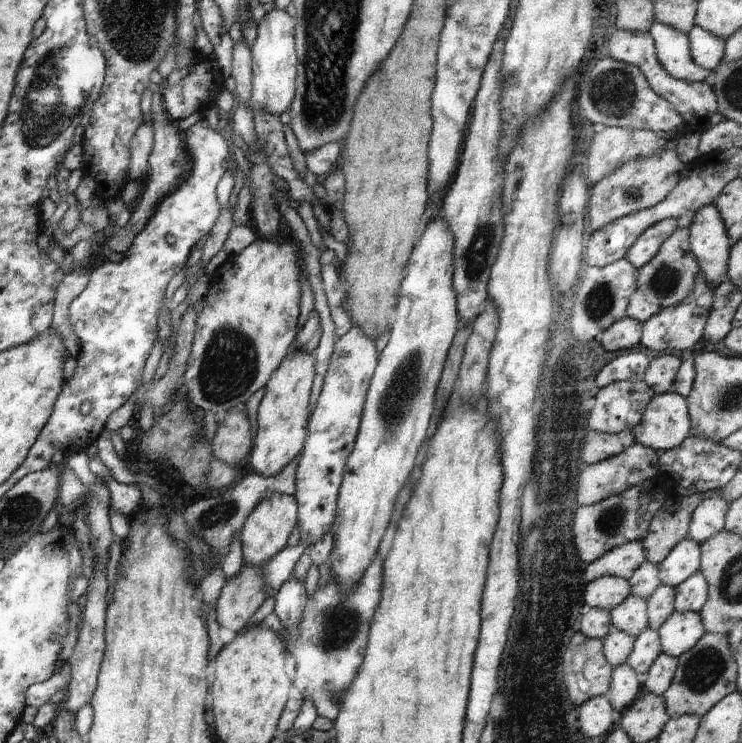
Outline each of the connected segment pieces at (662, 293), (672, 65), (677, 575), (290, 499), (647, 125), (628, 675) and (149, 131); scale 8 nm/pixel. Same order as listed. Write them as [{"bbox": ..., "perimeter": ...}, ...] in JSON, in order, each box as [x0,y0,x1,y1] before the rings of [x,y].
[{"bbox":[626,226,699,324],"perimeter":[[[690,226],[677,228],[670,238],[662,242],[658,254],[636,272],[636,290],[630,297],[626,317],[644,324],[665,308],[682,302],[694,290],[699,272],[698,262],[690,246]]]},{"bbox":[648,21,712,83],"perimeter":[[[654,21],[648,30],[654,39],[656,54],[664,70],[672,78],[689,83],[704,82],[712,71],[698,66],[690,54],[689,38],[684,32],[674,30],[672,26]]]},{"bbox":[658,537,701,587],"perimeter":[[[686,537],[658,565],[660,582],[671,587],[686,582],[701,565],[700,545]]]},{"bbox":[240,492,298,564],"perimeter":[[[274,492],[248,514],[242,527],[240,542],[242,542],[243,560],[247,564],[261,564],[270,560],[286,547],[286,542],[298,523],[298,505],[295,496]]]},{"bbox":[578,55,688,132],"perimeter":[[[610,55],[607,58],[601,59],[597,62],[596,66],[592,68],[592,72],[586,76],[584,82],[580,82],[578,86],[578,106],[584,114],[584,118],[596,124],[604,124],[606,127],[620,127],[629,128],[632,130],[651,130],[656,132],[670,132],[670,130],[676,130],[676,128],[683,127],[684,131],[688,131],[684,127],[684,120],[682,116],[672,109],[670,102],[664,100],[662,96],[658,96],[649,82],[644,78],[642,71],[636,66],[614,60]]]},{"bbox":[605,663,643,712],"perimeter":[[[628,663],[613,669],[610,690],[605,694],[613,710],[623,712],[643,693],[642,677],[637,675]]]},{"bbox":[128,122,154,181],"perimeter":[[[142,122],[130,142],[130,166],[128,166],[128,180],[140,181],[149,170],[150,152],[154,146],[153,125]]]}]

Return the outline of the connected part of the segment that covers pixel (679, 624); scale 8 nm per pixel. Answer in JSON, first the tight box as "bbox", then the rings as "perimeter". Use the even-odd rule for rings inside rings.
{"bbox":[657,610,705,658],"perimeter":[[[675,610],[657,633],[660,635],[662,653],[678,658],[694,648],[705,632],[699,612]]]}

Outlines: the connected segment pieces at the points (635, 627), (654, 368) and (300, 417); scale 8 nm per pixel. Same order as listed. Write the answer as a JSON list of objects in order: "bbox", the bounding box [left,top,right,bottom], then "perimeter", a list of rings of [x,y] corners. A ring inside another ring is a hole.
[{"bbox":[610,595,649,638],"perimeter":[[[628,595],[628,598],[620,606],[616,606],[610,611],[613,629],[625,632],[632,638],[638,638],[649,627],[647,608],[647,600]]]},{"bbox":[643,354,682,395],"perimeter":[[[672,354],[653,358],[649,362],[643,381],[656,395],[671,392],[673,382],[682,362],[680,357]]]},{"bbox":[250,344,315,476],"perimeter":[[[294,344],[280,362],[280,366],[266,382],[266,391],[260,402],[257,418],[258,431],[250,451],[250,466],[256,474],[276,476],[288,466],[303,449],[307,424],[311,415],[310,396],[315,375],[315,357],[310,352],[298,350]]]}]

